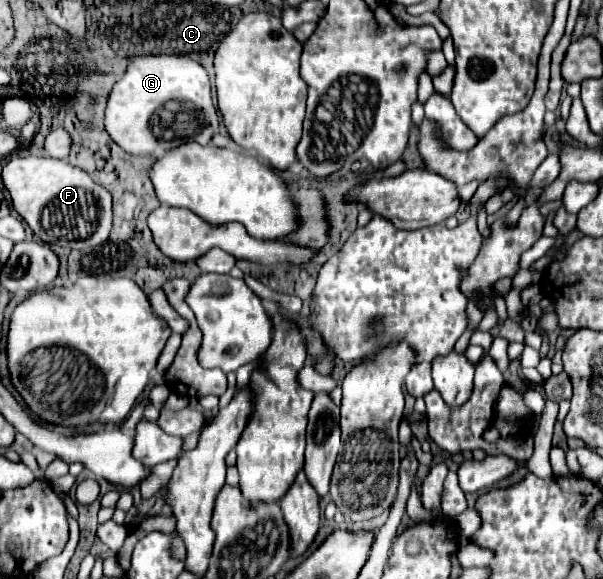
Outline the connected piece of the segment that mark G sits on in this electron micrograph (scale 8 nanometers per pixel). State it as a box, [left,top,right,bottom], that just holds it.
[104,55,216,155]

